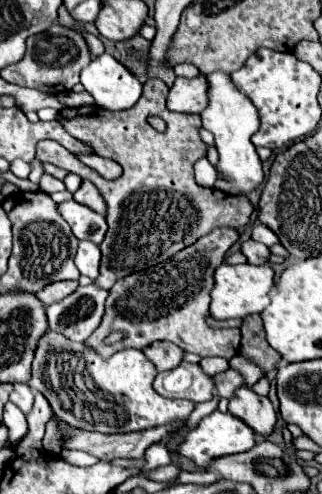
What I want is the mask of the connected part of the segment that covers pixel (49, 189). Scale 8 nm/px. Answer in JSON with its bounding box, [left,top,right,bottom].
[40,174,66,194]

